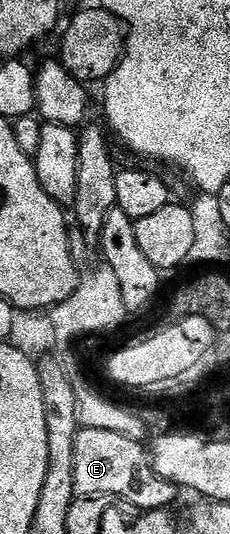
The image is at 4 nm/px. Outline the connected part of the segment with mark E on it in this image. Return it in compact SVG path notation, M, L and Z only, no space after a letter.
M98 428L81 429L74 441L74 489L77 496L113 495L116 499L125 499L140 513L171 508L178 488L154 470L151 454L142 448L140 441L131 440L122 433Z

